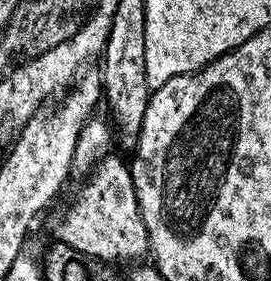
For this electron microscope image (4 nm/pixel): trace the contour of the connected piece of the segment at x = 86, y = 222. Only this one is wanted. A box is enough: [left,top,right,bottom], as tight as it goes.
[56,154,149,264]

